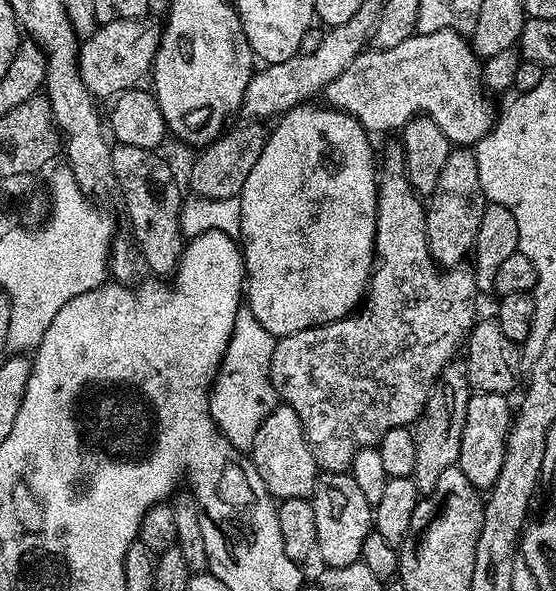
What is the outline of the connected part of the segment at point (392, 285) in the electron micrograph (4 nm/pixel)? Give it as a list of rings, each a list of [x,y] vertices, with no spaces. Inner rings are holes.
[[[398,142],[391,143],[384,151],[381,151],[381,174],[379,180],[379,208],[377,209],[377,225],[375,226],[375,262],[371,272],[369,284],[369,298],[358,309],[346,315],[344,319],[338,319],[325,325],[317,325],[309,329],[301,329],[301,333],[284,335],[278,340],[273,349],[273,361],[271,362],[271,384],[275,387],[276,396],[286,406],[301,417],[303,432],[311,445],[311,452],[315,458],[315,464],[319,466],[320,472],[328,471],[346,472],[350,468],[356,451],[363,447],[373,447],[378,444],[379,439],[389,431],[398,427],[411,427],[419,414],[425,409],[427,399],[431,396],[431,391],[435,387],[435,378],[445,369],[445,365],[460,354],[465,340],[471,334],[472,327],[477,322],[475,316],[475,272],[470,266],[460,265],[441,269],[431,256],[431,250],[427,244],[427,228],[425,226],[425,203],[420,196],[411,190],[409,177],[405,173],[405,161],[403,160],[403,149]],[[375,335],[379,339],[384,339],[391,347],[375,347]]]

